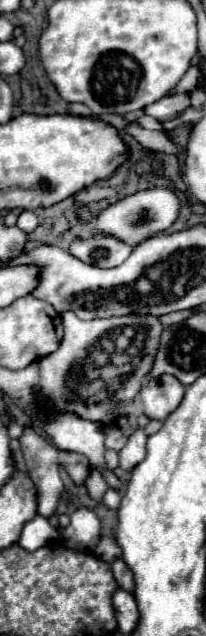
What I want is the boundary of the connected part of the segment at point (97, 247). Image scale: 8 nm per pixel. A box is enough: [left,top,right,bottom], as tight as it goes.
[68,236,132,268]

